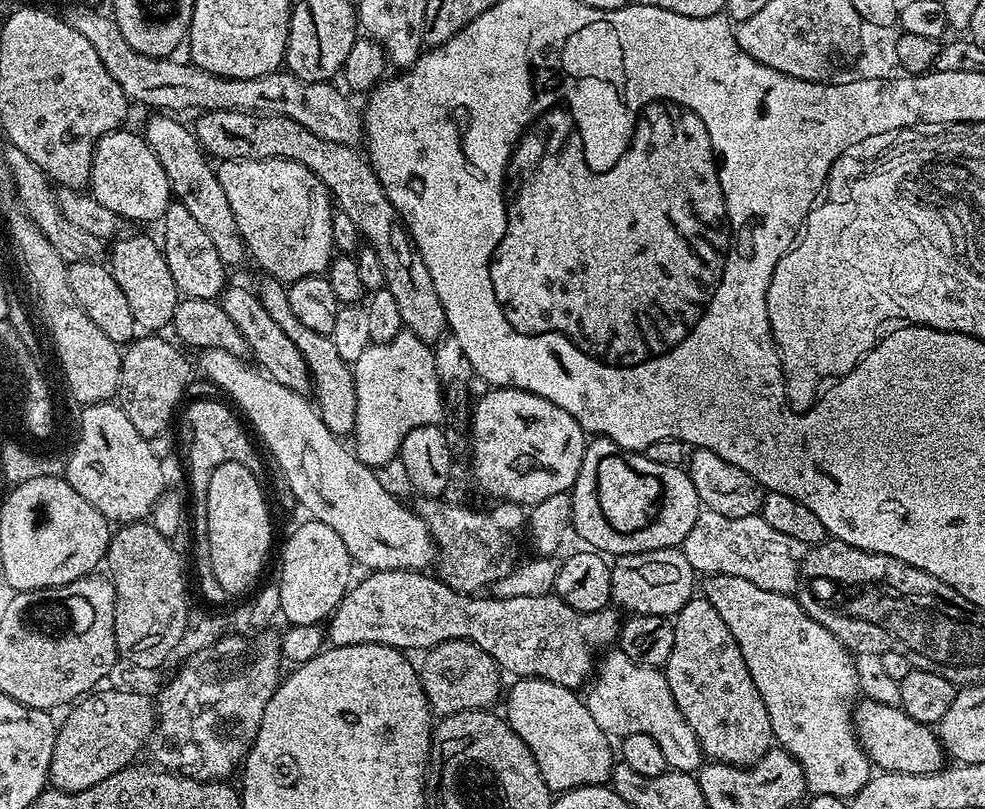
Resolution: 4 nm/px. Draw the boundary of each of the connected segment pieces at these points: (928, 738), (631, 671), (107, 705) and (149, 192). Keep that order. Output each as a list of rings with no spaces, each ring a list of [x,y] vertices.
[[[861,699],[854,708],[854,723],[864,753],[881,772],[930,774],[945,767],[946,753],[939,735],[929,725],[914,722],[899,706]]]
[[[608,650],[603,653],[598,664],[598,675],[587,685],[587,692],[590,718],[598,722],[609,738],[650,734],[650,738],[654,738],[662,749],[671,771],[695,773],[701,767],[702,753],[698,738],[694,730],[690,730],[686,718],[682,718],[682,710],[678,710],[678,702],[674,702],[674,694],[670,694],[670,686],[661,669],[638,666],[630,662],[624,652]]]
[[[101,690],[78,700],[57,729],[51,754],[49,783],[62,792],[89,789],[110,774],[129,767],[136,754],[156,730],[156,708],[140,692]]]
[[[117,130],[106,134],[98,142],[92,159],[92,179],[90,195],[106,210],[114,210],[121,220],[156,220],[163,217],[168,205],[173,203],[172,187],[162,170],[162,162],[150,150],[139,131]]]

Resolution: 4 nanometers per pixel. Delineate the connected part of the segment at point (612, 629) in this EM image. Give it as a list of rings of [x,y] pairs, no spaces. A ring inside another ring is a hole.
[[[382,570],[368,572],[365,580],[357,579],[327,621],[327,643],[333,648],[381,644],[401,650],[427,650],[442,642],[469,640],[474,646],[486,650],[486,654],[490,654],[490,658],[494,658],[494,662],[505,673],[513,672],[513,677],[533,676],[573,690],[583,689],[593,679],[598,653],[617,643],[622,616],[611,607],[597,612],[576,612],[555,594],[534,598],[493,598],[488,594],[465,594],[454,591],[443,580],[428,574],[424,570]]]

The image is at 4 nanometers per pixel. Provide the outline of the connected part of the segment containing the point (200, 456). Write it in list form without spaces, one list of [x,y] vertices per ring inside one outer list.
[[[223,399],[220,400],[196,400],[184,412],[184,428],[188,431],[186,484],[187,487],[192,487],[192,496],[200,503],[200,506],[207,505],[210,478],[214,470],[218,470],[218,466],[226,462],[252,466],[255,465],[256,460],[256,452],[252,449],[247,434],[244,433],[245,425],[241,417]]]

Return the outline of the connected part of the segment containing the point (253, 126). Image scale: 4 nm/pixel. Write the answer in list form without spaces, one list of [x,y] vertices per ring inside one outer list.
[[[218,110],[217,112],[200,112],[197,115],[194,131],[200,147],[209,157],[217,161],[225,160],[297,160],[306,170],[310,170],[321,180],[332,194],[335,207],[341,212],[350,214],[354,226],[358,226],[361,237],[376,251],[378,259],[382,261],[382,274],[384,275],[384,287],[394,294],[399,312],[402,313],[402,322],[407,331],[413,332],[418,338],[429,342],[439,341],[445,335],[448,323],[446,314],[442,310],[442,302],[438,302],[438,294],[434,290],[434,282],[430,278],[430,270],[426,270],[426,262],[422,262],[422,254],[418,254],[416,243],[408,228],[404,225],[404,219],[394,210],[394,202],[386,196],[386,190],[382,182],[378,182],[376,172],[363,155],[356,153],[357,149],[351,144],[342,142],[330,142],[326,138],[318,138],[306,126],[298,126],[290,118],[281,116],[259,116],[256,112],[235,112],[234,110]]]

